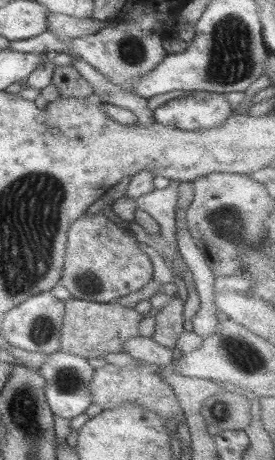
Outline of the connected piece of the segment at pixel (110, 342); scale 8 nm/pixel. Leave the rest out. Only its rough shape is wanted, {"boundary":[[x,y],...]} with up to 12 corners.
{"boundary":[[69,297],[59,348],[85,358],[123,351],[134,308]]}

